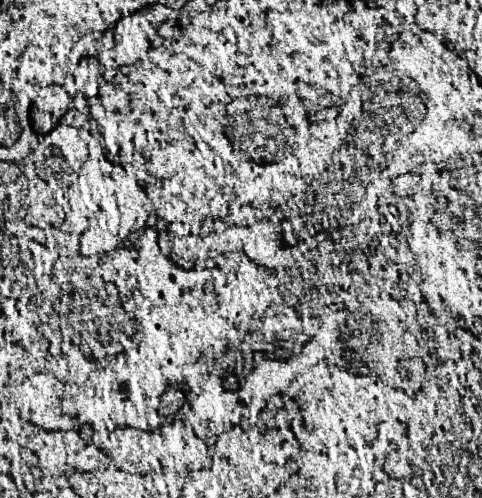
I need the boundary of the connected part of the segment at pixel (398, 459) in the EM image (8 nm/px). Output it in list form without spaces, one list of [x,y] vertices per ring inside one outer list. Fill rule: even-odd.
[[[395,452],[385,460],[385,472],[389,472],[391,478],[409,482],[409,480],[413,480],[415,468],[413,468],[407,452]]]

